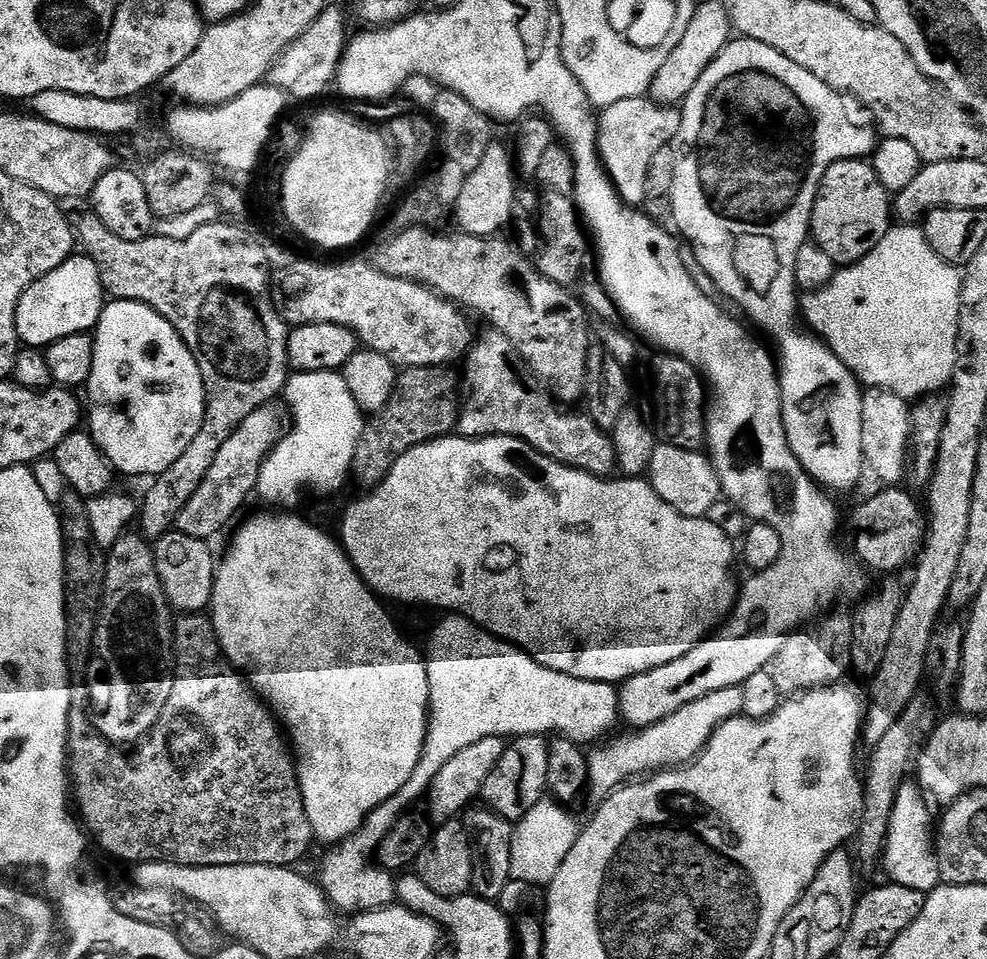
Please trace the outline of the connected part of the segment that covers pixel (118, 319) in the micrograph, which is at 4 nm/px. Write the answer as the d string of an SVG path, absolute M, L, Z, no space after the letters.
M133 300L105 303L94 339L94 370L86 385L92 403L86 424L92 439L117 473L161 476L204 425L202 370L174 326L150 306Z

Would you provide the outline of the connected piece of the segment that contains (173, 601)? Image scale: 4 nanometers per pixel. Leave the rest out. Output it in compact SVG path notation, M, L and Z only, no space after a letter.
M175 530L155 541L156 569L162 590L169 604L180 614L200 614L211 605L212 591L216 585L217 557L212 557L213 545L207 540L190 538Z

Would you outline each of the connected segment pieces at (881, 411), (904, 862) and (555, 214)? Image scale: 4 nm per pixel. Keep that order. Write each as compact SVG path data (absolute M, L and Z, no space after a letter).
M868 388L862 402L862 450L867 471L873 472L881 480L881 485L896 486L905 479L911 438L909 401L885 388Z
M906 782L898 790L898 798L894 802L894 818L890 818L890 834L888 844L884 848L882 868L888 871L887 879L898 886L910 886L910 890L918 890L925 894L941 887L938 874L938 858L936 857L936 837L934 835L934 816L929 797L923 787L916 782Z
M554 143L550 150L546 150L538 166L538 174L534 177L534 184L540 212L538 229L542 237L538 251L540 273L555 284L572 286L588 260L588 252L590 256L590 240L582 227L582 217L576 207L575 158L563 143Z

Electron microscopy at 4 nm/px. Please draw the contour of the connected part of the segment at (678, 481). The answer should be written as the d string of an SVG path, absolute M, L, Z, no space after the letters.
M671 442L657 443L646 476L658 498L662 498L662 502L666 502L683 516L707 517L708 511L722 500L722 489L716 468L703 451L682 450L680 445Z

